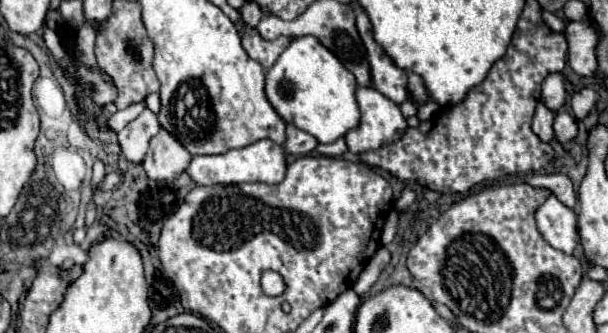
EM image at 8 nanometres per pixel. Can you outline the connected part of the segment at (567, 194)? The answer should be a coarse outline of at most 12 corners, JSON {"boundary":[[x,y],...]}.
{"boundary":[[564,174],[526,176],[532,186],[548,188],[562,204],[576,208],[574,192]]}

